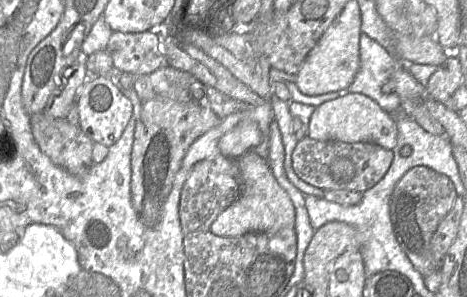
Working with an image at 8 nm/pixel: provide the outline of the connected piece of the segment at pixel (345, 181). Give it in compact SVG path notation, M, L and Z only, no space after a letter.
M306 135L296 145L292 163L297 176L314 187L322 190L349 190L363 193L384 177L393 158L392 149L374 143L319 141Z

